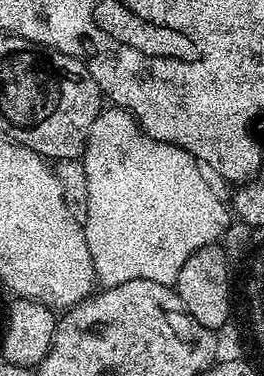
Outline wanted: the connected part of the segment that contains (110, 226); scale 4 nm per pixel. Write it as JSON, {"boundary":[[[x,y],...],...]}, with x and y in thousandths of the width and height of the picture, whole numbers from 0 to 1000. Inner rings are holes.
{"boundary":[[[390,285],[364,324],[348,324],[326,407],[303,428],[333,479],[318,614],[375,758],[515,739],[670,758],[682,707],[742,665],[826,649],[875,596],[860,535],[852,543],[811,513],[780,481],[784,460],[731,412],[564,362],[462,287]]]}

